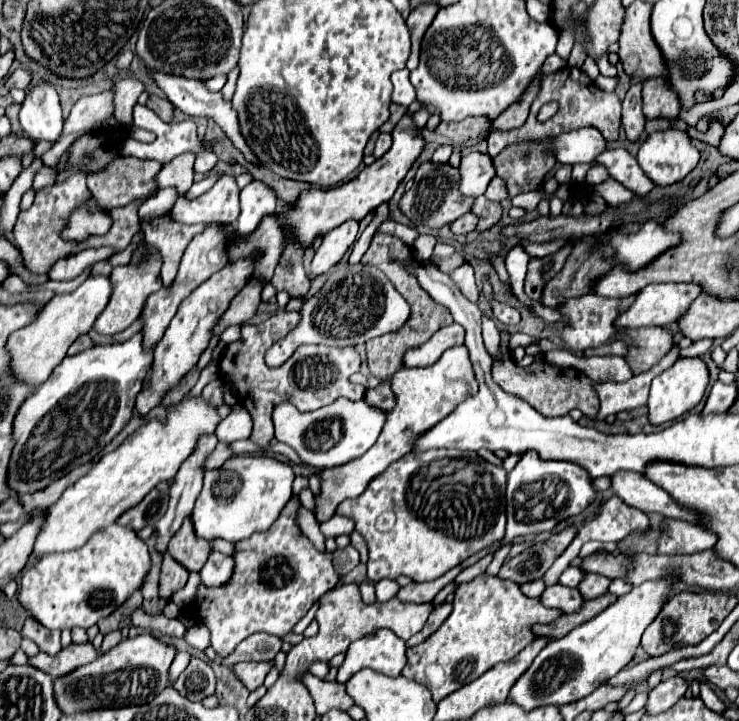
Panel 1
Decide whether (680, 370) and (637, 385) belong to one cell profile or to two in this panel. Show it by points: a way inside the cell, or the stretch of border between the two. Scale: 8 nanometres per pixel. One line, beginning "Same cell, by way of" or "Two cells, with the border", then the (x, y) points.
Two cells, with the border (647, 406), (652, 380), (658, 374), (661, 374), (665, 369), (668, 369), (679, 358)

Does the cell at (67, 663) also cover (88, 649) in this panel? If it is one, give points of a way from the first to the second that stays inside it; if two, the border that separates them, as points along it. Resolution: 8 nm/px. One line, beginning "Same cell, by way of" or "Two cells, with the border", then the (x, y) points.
Same cell, by way of (77, 655)

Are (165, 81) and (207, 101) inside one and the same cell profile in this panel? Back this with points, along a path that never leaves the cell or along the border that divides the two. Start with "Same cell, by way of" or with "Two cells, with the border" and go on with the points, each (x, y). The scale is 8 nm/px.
Same cell, by way of (189, 87)

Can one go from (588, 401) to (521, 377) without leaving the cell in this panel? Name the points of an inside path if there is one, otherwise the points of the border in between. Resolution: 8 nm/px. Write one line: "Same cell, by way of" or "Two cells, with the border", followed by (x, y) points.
Same cell, by way of (556, 382)

